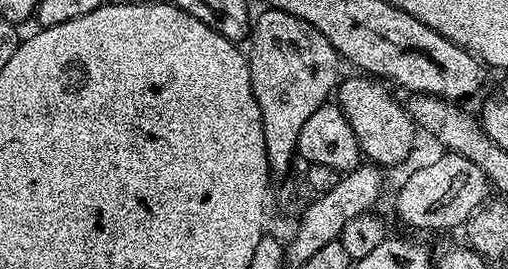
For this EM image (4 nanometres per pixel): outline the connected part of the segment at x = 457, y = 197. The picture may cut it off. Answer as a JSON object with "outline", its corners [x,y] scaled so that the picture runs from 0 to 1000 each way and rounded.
{"outline":[[[884,561],[864,599],[823,628],[799,658],[783,703],[776,777],[799,836],[815,851],[894,851],[915,840],[921,810],[961,743],[961,662],[921,591]]]}

